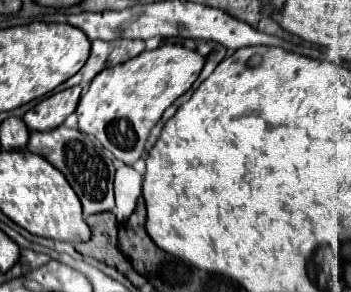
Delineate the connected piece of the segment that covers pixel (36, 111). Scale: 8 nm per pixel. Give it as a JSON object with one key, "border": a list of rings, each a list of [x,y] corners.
{"border":[[[71,87],[59,93],[53,93],[45,97],[41,103],[37,103],[31,111],[25,113],[23,121],[31,131],[39,129],[55,129],[59,127],[75,109],[81,99],[81,87]]]}

